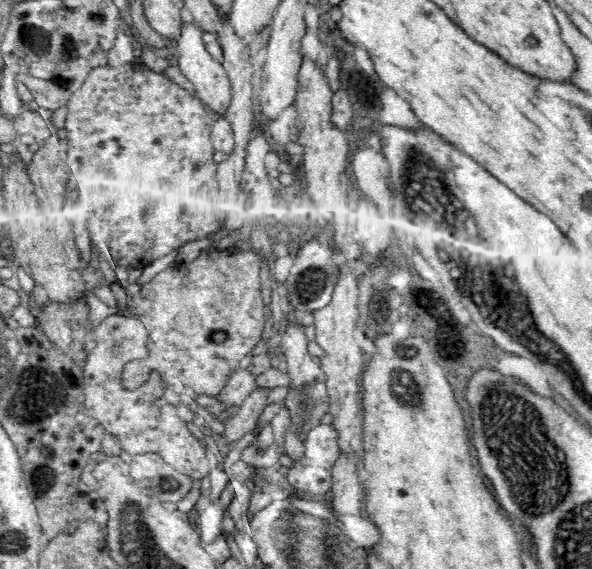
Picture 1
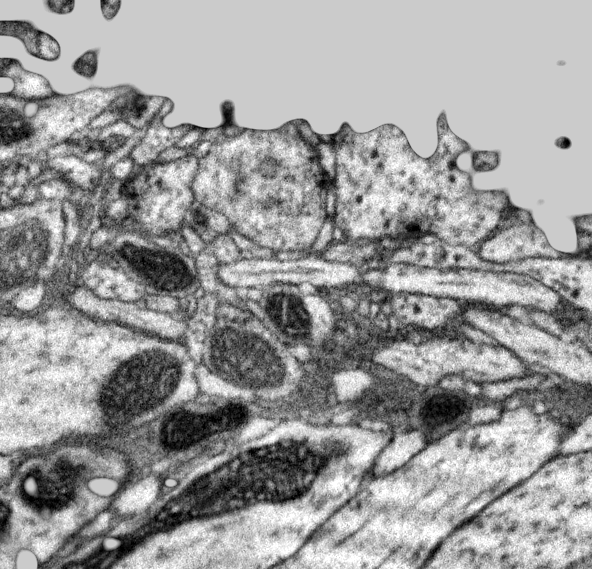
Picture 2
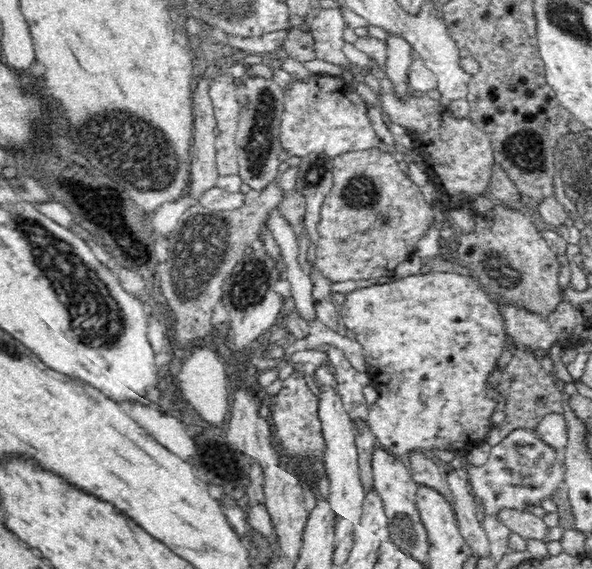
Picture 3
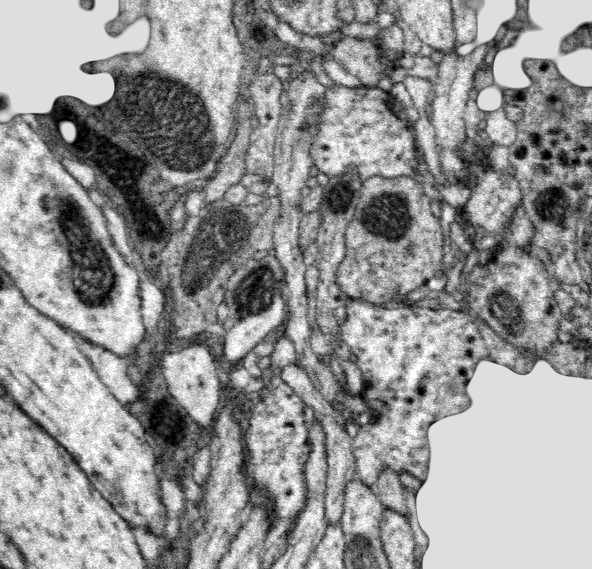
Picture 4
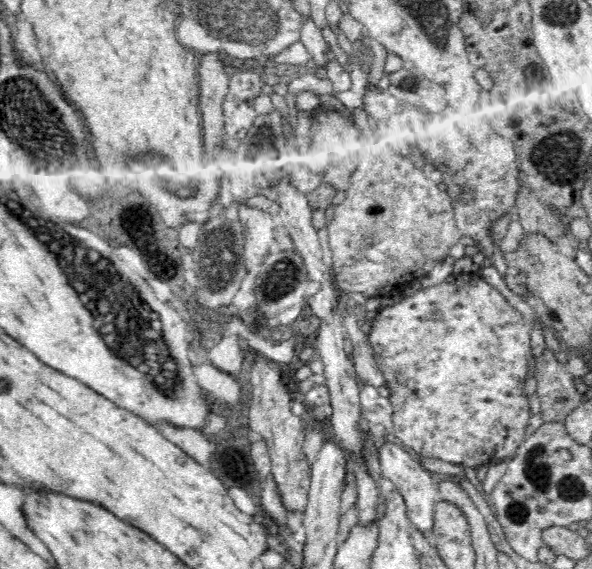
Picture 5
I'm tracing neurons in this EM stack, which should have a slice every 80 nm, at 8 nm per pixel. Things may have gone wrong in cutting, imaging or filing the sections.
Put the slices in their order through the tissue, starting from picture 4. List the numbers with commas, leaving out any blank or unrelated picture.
4, 3, 2, 5, 1

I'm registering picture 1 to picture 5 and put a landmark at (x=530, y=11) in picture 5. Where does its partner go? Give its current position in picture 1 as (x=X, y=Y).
(x=38, y=544)

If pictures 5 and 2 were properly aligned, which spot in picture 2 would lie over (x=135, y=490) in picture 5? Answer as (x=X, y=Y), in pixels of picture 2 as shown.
(x=442, y=508)

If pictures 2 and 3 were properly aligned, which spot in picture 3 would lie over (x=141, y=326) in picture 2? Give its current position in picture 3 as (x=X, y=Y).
(x=199, y=142)

